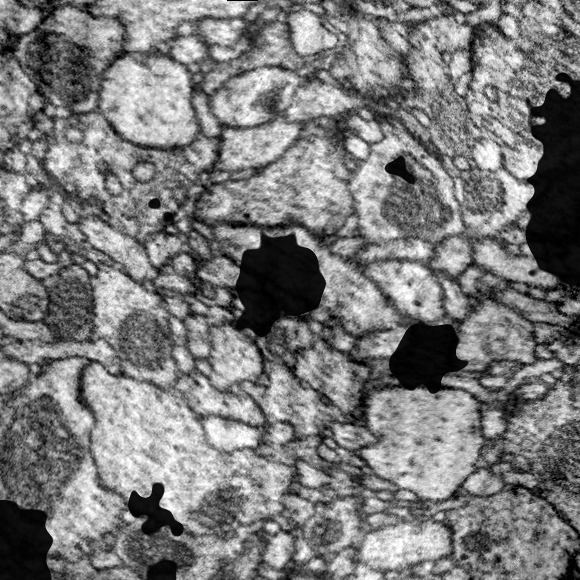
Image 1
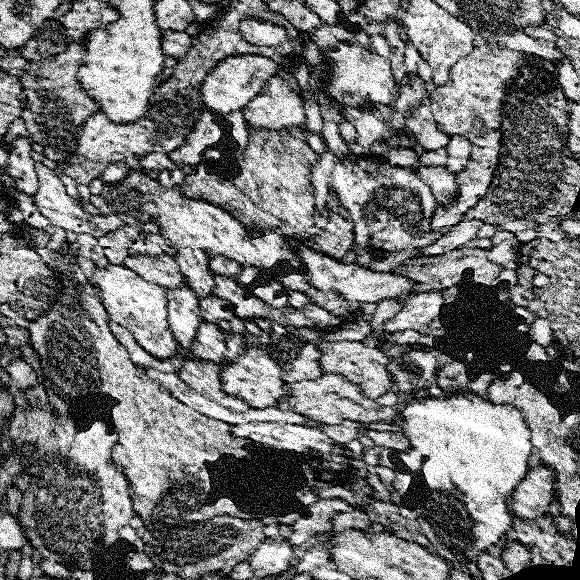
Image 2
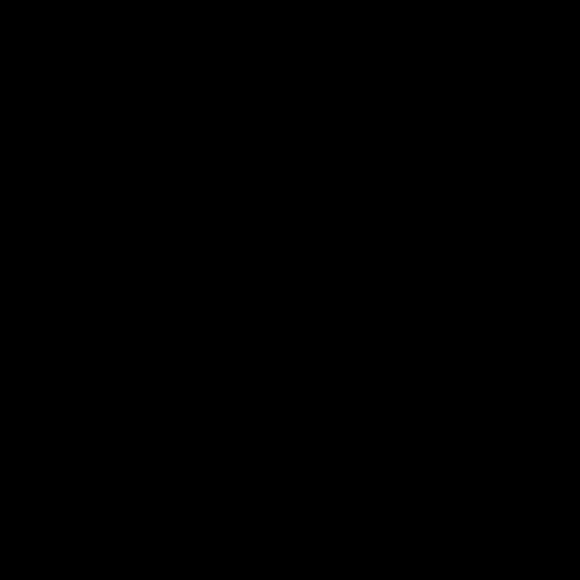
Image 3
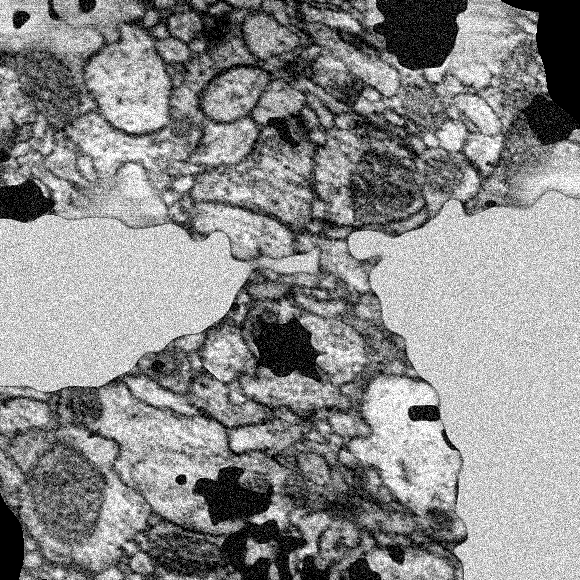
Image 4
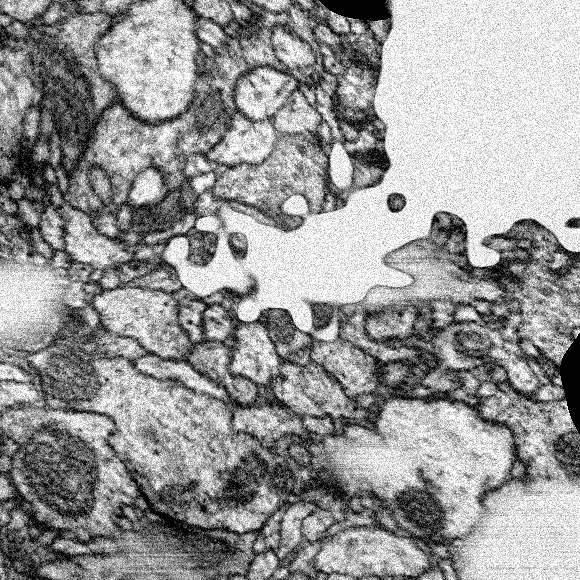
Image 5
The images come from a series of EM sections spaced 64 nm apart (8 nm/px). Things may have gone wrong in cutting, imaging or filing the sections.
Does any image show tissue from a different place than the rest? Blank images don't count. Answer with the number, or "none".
none

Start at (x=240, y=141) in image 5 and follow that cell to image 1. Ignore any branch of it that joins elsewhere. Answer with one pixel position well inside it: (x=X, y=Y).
(x=253, y=148)

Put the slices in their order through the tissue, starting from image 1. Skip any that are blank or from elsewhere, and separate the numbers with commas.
1, 4, 5, 2

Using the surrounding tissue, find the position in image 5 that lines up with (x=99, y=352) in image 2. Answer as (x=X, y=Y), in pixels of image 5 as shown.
(x=97, y=366)

